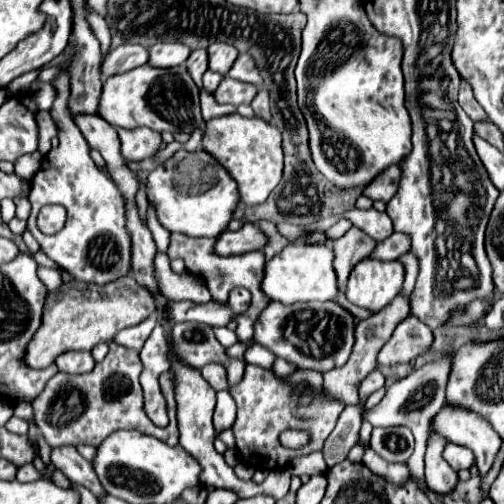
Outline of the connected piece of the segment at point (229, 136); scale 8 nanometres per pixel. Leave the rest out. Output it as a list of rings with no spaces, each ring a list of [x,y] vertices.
[[[239,113],[223,115],[207,123],[207,131],[203,137],[203,149],[211,151],[227,171],[231,171],[233,179],[237,179],[239,193],[245,205],[263,203],[269,193],[279,185],[283,175],[283,147],[281,147],[281,131],[273,123],[261,117],[243,117]]]

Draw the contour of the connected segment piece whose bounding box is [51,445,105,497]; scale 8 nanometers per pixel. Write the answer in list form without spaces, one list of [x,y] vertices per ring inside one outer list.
[[[61,445],[61,447],[53,447],[51,449],[51,463],[63,471],[69,481],[73,483],[79,483],[83,487],[87,487],[89,491],[93,491],[95,497],[101,497],[105,491],[91,467],[89,461],[85,461],[77,449],[73,445]]]

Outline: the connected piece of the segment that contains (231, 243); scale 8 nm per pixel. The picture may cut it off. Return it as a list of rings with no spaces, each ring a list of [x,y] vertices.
[[[245,223],[235,233],[223,231],[223,235],[219,235],[217,239],[219,243],[215,243],[215,251],[219,251],[219,255],[239,255],[239,253],[263,249],[269,241],[269,237],[251,223]]]

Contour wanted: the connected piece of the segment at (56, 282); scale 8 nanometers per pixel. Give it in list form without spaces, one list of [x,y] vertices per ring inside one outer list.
[[[39,267],[39,277],[45,281],[49,291],[59,291],[59,287],[63,285],[61,281],[61,273],[55,269],[47,269],[47,267]]]

